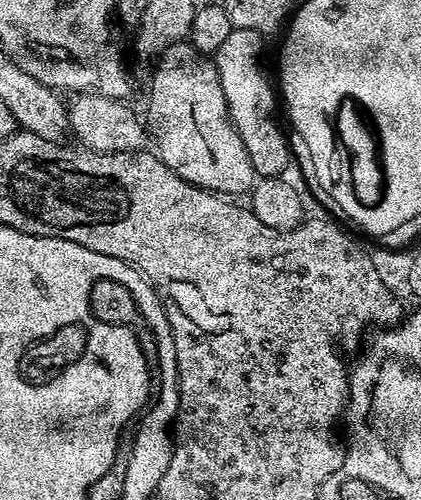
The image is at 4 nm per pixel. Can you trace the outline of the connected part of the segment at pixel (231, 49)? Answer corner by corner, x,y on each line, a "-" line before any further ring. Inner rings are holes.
234,28
231,34
227,34
223,46
219,46
215,63
223,98
229,107
229,117
239,138
243,138
243,146
254,173
261,178
277,178
289,164
289,144
273,117
273,111
279,108
279,96
261,69
261,51
265,48
261,40
264,40
262,33

